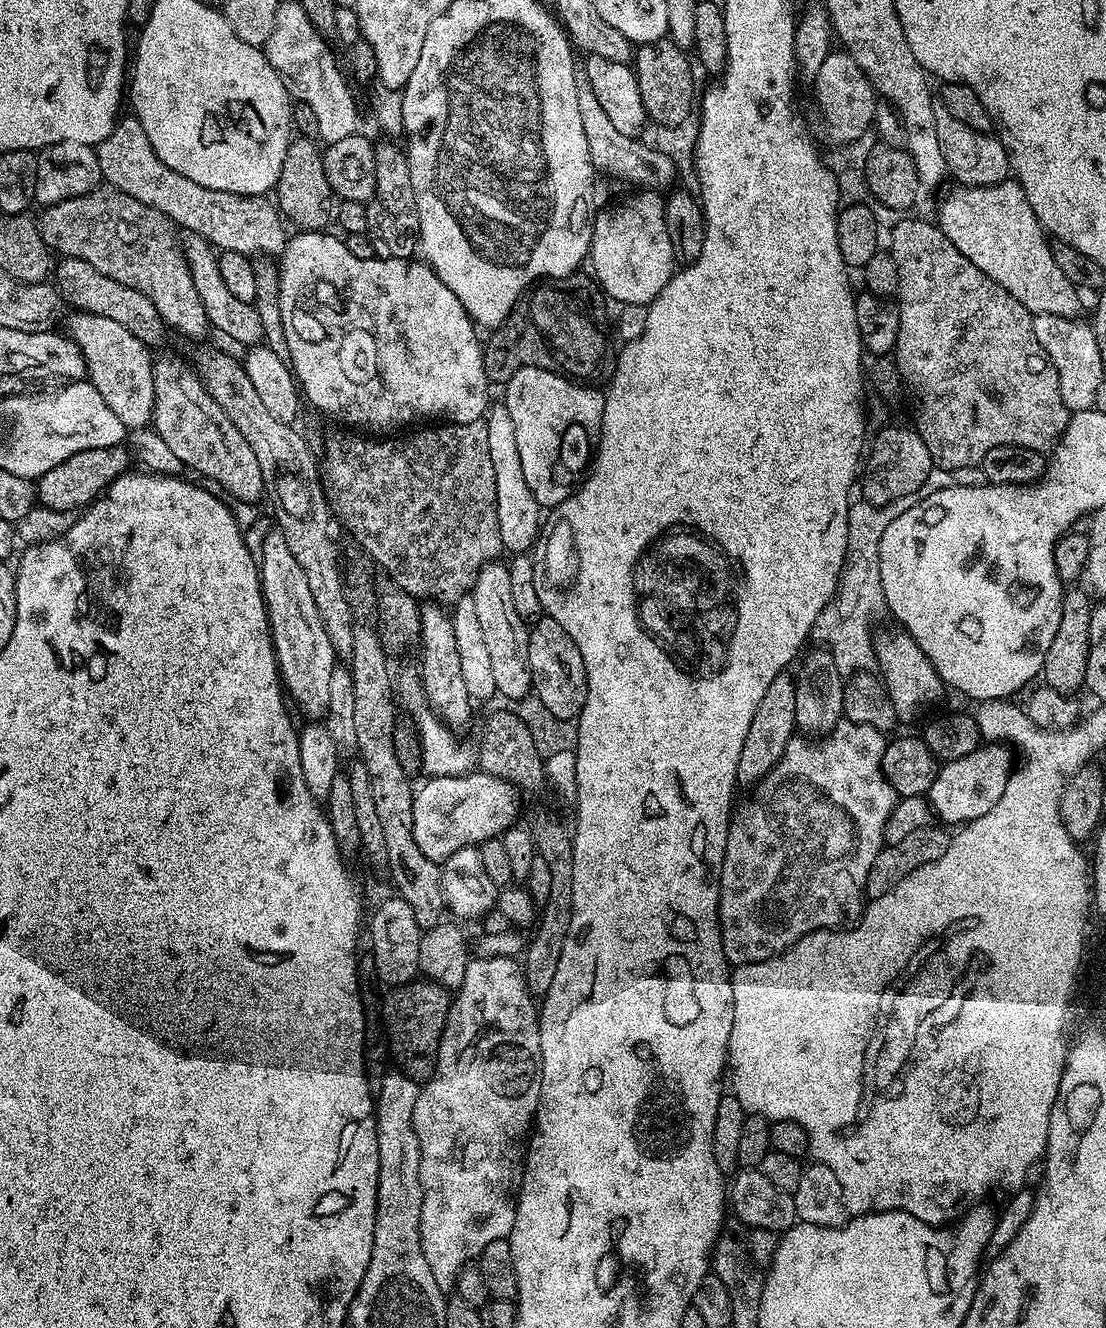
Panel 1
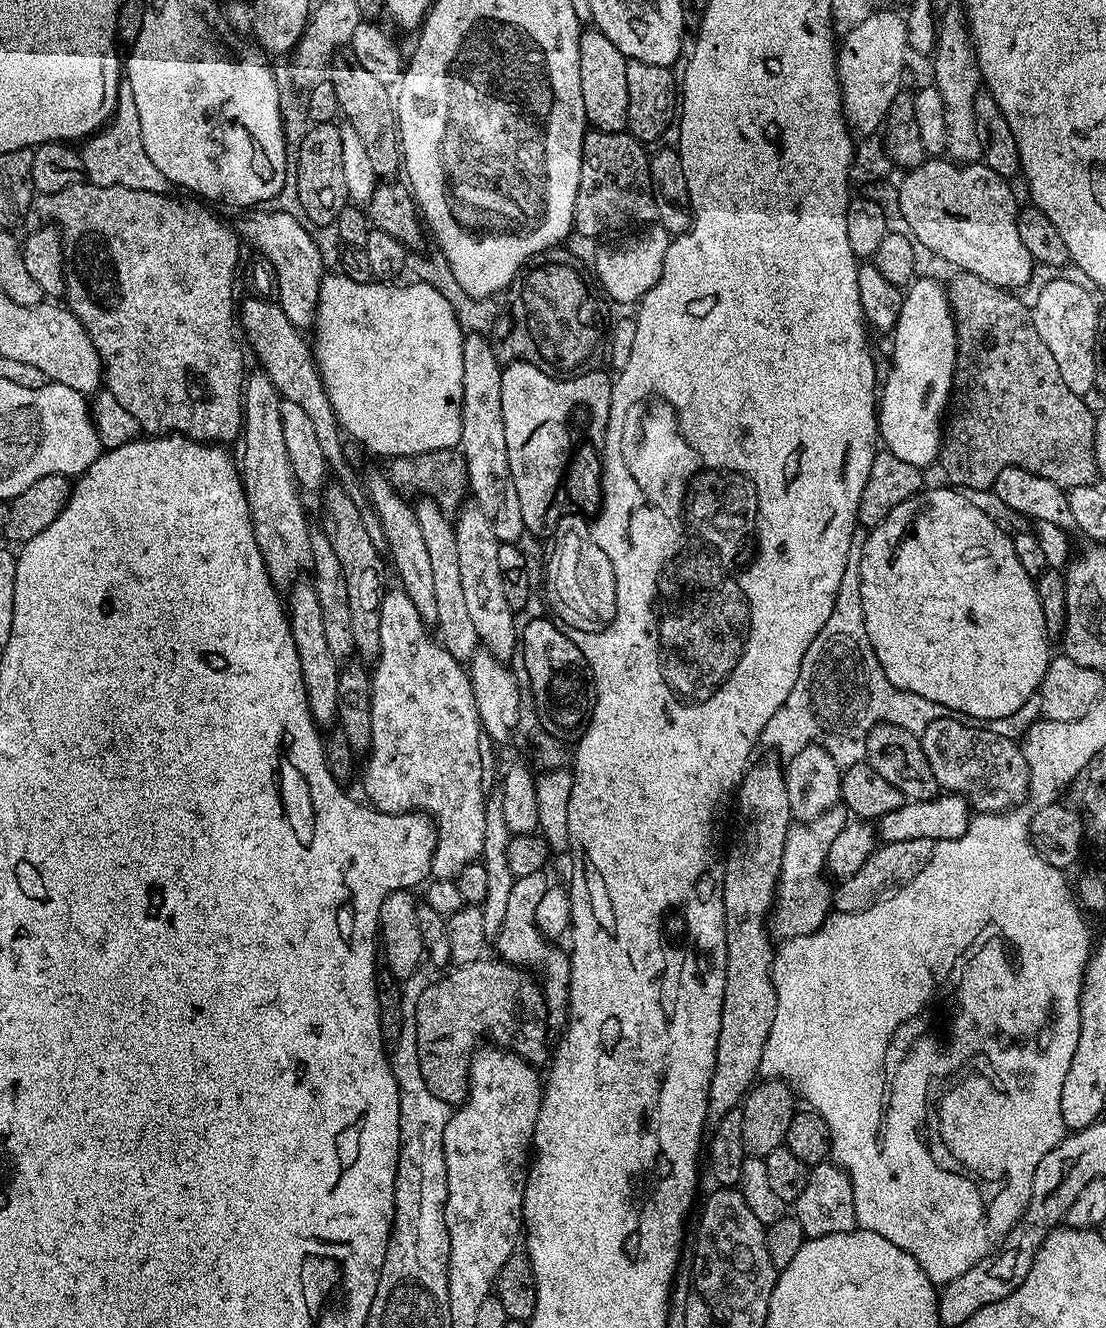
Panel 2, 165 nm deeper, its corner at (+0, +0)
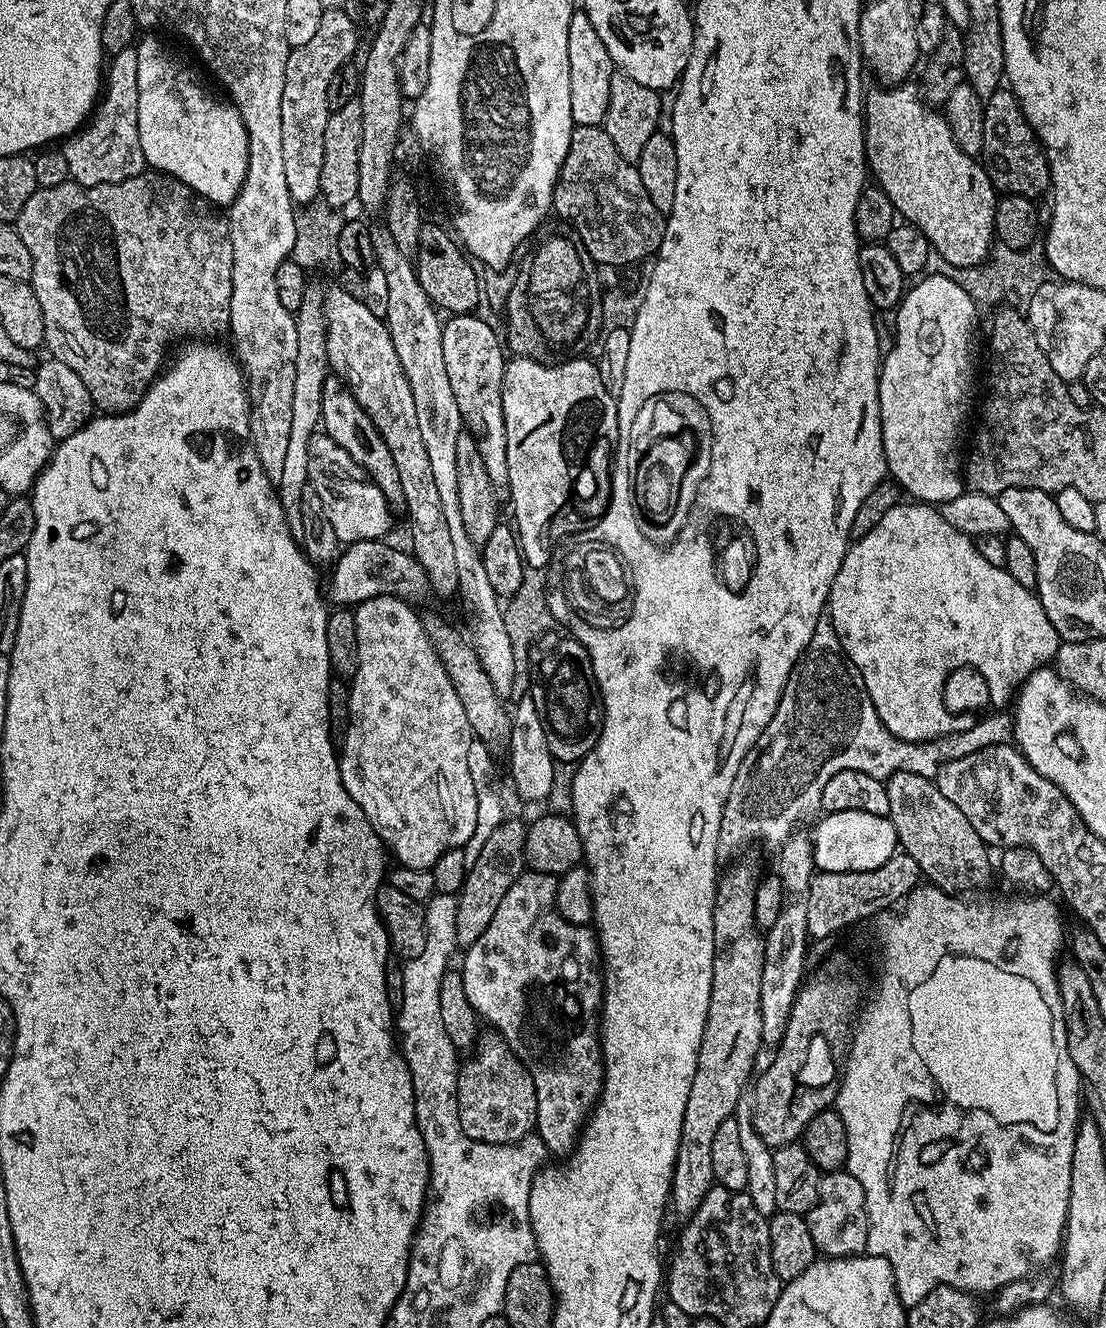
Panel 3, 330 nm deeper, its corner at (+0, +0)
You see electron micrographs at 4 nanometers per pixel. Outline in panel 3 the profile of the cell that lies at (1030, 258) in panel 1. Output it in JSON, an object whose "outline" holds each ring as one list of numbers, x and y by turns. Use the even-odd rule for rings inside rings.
{"outline":[[905,82,902,84,893,84,891,86,876,86,876,89,869,91,864,98,864,159,867,167,876,175,875,183,882,189,887,196,894,202,897,213,907,223,913,224,915,228,920,228,926,234,929,244,932,246,933,253,937,257,941,256,946,263,952,268,965,268,971,270,976,264,981,264,988,257,988,253,992,249,996,231,994,230,994,214,996,213,996,201,998,193,996,187,990,182,988,171,985,170,983,163,975,156,968,156,960,148,956,141,955,134,951,132,951,126,943,111,937,110,933,105,925,104,924,97,921,96,919,87,915,83]]}

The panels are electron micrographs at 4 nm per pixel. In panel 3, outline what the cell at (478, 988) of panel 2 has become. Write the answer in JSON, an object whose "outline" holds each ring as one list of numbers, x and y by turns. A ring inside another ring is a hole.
{"outline":[[499,1034,479,1037,473,1060,463,1061,458,1078,458,1114,464,1135,478,1144,515,1146,536,1126,536,1091,531,1074]]}

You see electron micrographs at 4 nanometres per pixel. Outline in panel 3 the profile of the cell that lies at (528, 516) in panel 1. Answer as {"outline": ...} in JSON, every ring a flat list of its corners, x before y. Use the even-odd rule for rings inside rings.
{"outline":[[456,314,443,321,442,358,446,358,446,375,454,390,454,399,464,419,464,426,478,442,486,474,498,490,508,487,506,466,506,422,502,418,502,382,506,367,506,348,496,332,480,314]]}

